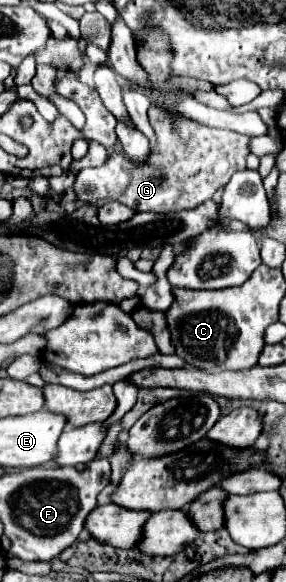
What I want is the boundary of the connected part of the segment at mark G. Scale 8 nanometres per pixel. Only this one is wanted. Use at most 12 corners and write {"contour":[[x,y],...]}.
{"contour":[[151,108],[159,152],[113,152],[77,200],[179,212],[245,170],[251,138]]}

